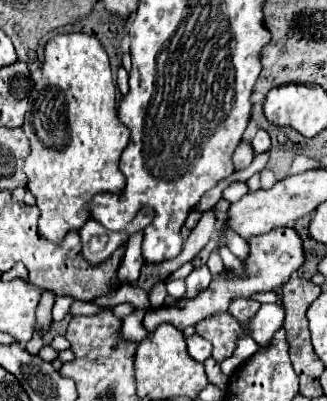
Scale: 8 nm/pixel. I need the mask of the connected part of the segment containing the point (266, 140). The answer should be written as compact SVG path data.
M258 130L256 138L254 138L254 142L252 142L252 148L254 148L254 154L268 152L268 150L270 150L270 136L268 136L268 132Z

